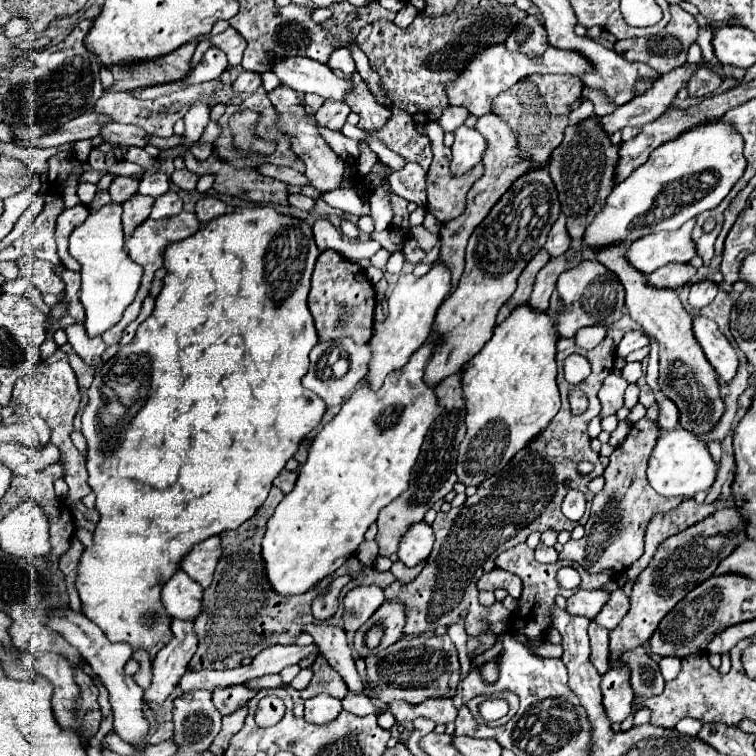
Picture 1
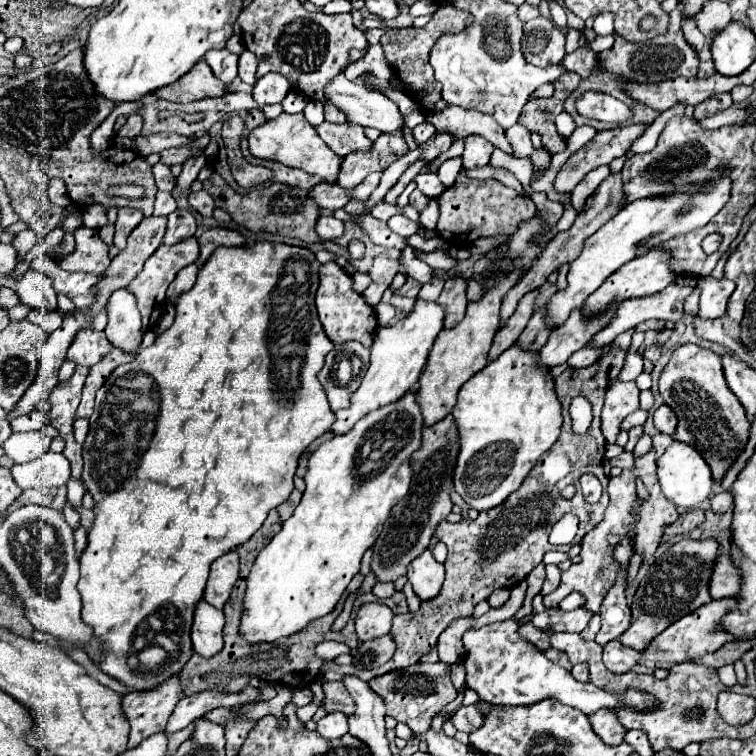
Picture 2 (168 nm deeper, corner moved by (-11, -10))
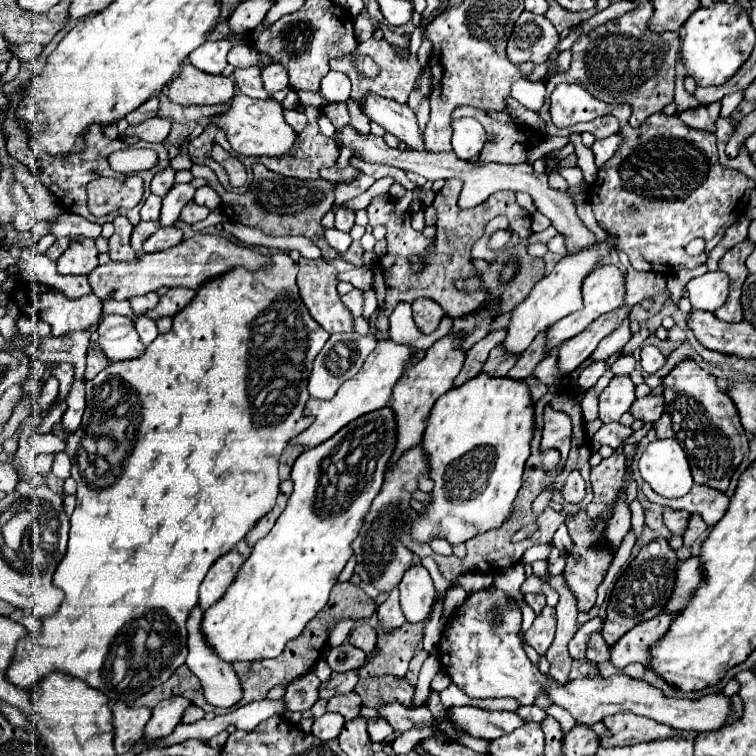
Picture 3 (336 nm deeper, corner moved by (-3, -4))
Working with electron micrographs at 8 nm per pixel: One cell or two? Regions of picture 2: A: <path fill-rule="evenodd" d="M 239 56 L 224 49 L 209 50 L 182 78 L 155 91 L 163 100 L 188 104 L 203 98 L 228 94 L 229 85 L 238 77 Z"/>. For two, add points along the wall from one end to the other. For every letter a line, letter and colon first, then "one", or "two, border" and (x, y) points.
A: two, border (203, 58), (211, 71), (228, 85)

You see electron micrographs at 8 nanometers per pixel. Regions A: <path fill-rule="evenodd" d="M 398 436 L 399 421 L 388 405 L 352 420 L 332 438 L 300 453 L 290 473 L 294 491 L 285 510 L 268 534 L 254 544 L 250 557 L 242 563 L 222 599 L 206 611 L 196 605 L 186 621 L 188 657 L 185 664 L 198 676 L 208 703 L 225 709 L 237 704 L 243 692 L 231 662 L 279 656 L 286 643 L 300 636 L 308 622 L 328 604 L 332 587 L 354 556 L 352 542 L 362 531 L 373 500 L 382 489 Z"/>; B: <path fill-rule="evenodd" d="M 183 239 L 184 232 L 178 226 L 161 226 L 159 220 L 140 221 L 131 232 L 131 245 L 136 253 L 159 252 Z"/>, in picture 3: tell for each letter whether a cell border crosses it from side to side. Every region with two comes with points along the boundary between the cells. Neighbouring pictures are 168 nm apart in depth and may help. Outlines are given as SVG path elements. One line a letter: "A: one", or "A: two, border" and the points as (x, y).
A: two, border (205, 611), (201, 620), (201, 631), (209, 645), (225, 661), (230, 663)
B: two, border (160, 224), (143, 243), (141, 252)

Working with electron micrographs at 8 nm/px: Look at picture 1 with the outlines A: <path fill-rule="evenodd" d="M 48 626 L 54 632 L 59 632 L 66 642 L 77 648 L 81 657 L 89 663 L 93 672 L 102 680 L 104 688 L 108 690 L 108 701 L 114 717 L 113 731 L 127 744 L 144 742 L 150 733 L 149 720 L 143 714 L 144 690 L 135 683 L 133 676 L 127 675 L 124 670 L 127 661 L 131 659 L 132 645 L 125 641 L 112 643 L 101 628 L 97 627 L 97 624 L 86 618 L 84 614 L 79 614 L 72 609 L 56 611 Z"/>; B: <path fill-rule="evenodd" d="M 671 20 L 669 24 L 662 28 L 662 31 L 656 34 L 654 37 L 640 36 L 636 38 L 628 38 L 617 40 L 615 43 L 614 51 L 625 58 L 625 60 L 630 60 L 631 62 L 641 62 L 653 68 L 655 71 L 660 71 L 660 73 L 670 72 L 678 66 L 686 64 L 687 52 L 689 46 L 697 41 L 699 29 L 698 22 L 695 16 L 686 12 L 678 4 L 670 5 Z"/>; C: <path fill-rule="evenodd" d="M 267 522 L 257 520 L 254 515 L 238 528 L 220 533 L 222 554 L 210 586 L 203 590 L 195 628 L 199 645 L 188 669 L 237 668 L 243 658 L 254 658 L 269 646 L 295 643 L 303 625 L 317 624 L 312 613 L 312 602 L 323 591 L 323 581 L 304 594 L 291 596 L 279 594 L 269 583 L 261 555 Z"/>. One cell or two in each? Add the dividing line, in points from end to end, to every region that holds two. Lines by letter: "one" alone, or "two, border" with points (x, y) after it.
A: one
B: one
C: one

